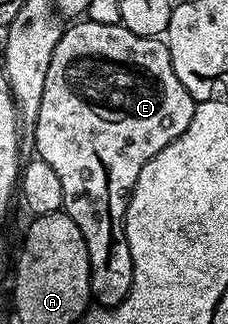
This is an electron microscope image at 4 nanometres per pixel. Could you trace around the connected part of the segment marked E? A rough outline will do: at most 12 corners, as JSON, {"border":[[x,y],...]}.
{"border":[[64,30],[34,152],[85,237],[91,299],[131,291],[141,169],[193,121],[162,38]]}

